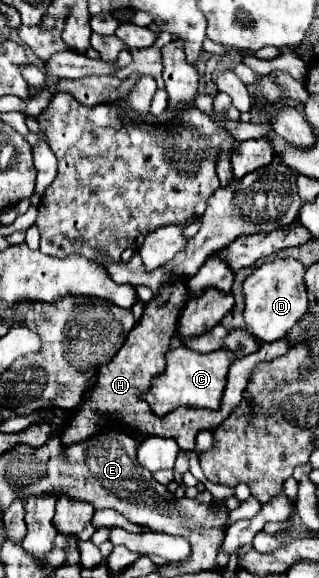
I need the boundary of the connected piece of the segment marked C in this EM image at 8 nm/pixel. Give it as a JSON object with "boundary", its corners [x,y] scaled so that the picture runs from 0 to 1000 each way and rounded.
{"boundary":[[[545,599],[520,609],[520,640],[476,657],[476,671],[451,682],[451,692],[470,699],[470,709],[495,720],[539,713],[545,706],[652,706],[677,709],[708,671],[708,647],[740,616],[721,606],[677,606],[652,612],[608,609],[577,599]]]}

